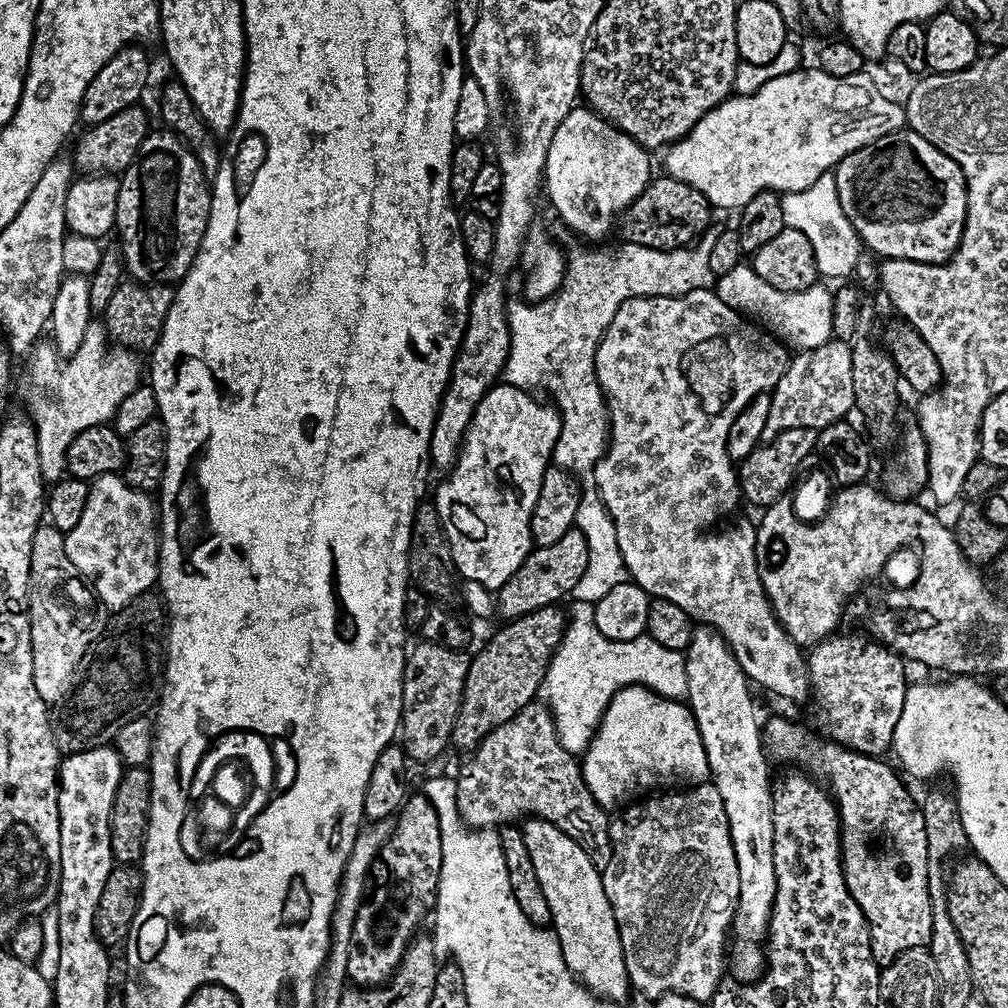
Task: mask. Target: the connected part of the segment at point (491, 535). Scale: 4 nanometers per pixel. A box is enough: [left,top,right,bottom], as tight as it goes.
[434,382,560,590]

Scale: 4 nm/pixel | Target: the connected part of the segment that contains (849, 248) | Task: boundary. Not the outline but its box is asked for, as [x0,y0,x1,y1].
[780,182,862,282]

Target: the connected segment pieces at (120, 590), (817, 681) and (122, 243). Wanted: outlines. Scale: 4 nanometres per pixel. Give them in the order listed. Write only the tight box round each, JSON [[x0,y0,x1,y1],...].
[[64,474,160,610],[807,631,908,757],[116,130,212,286]]

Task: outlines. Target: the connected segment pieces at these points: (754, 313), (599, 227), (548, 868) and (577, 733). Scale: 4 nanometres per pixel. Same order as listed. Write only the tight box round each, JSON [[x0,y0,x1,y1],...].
[[714,262,833,350],[543,106,653,241],[522,818,630,1001],[542,600,688,757]]

